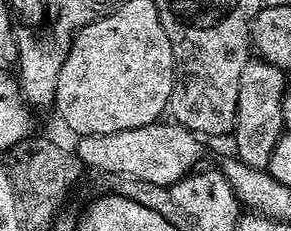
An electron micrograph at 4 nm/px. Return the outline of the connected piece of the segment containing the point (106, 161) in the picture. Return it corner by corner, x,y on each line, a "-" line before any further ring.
173,121
149,123
136,129
120,129
120,133
84,135
77,142
76,154
83,168
90,170
91,167
94,170
92,172
106,177
119,175
124,178
140,178
167,188
191,174
202,159
203,140
181,123

